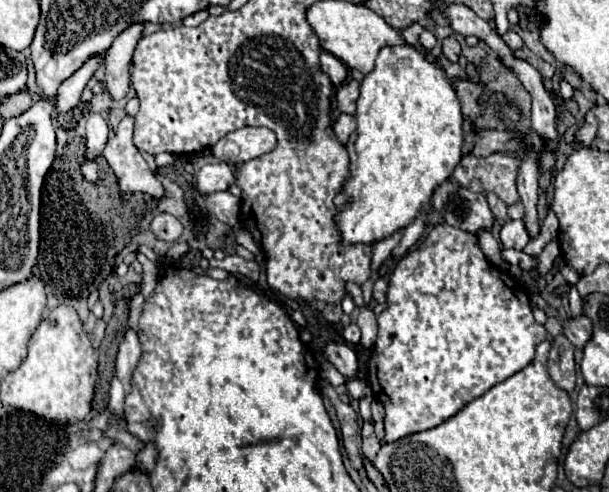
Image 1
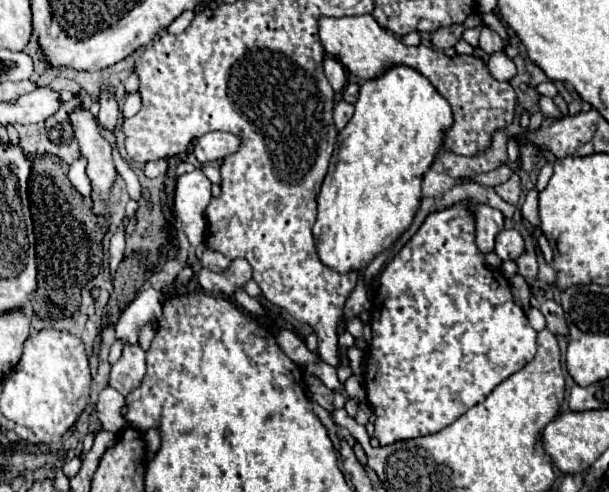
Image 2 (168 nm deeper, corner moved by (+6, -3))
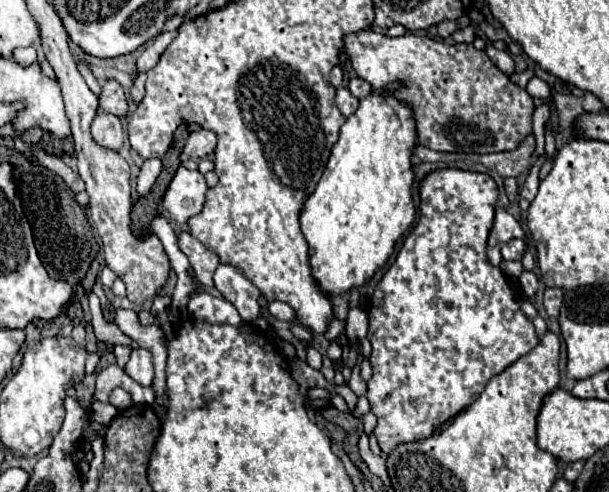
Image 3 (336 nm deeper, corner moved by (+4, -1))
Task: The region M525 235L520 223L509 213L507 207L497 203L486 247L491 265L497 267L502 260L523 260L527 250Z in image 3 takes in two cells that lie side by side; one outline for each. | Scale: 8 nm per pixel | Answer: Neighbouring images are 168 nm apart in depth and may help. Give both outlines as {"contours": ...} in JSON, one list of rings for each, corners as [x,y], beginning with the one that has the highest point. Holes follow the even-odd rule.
{"contours":[[[[497,203],[494,223],[489,232],[486,254],[491,265],[497,267],[502,261],[501,247],[511,239],[526,239],[520,223],[509,213],[507,207]]],[[[511,239],[501,247],[502,260],[523,260],[526,246],[526,239]]]]}

